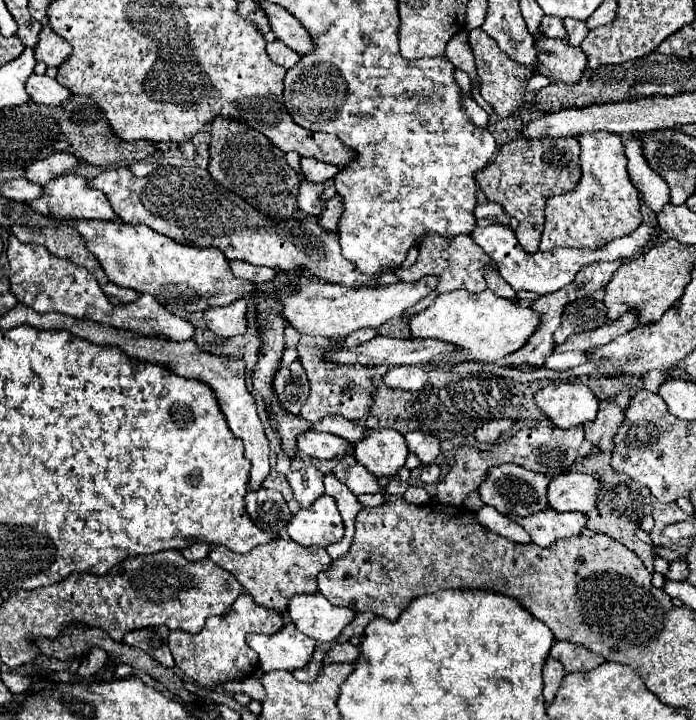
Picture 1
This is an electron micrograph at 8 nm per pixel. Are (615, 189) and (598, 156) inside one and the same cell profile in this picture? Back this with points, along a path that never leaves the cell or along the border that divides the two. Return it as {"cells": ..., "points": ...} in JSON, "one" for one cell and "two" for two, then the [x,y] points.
{"cells":"one","points":[[608,172]]}

